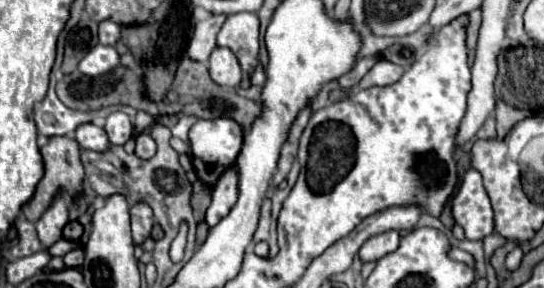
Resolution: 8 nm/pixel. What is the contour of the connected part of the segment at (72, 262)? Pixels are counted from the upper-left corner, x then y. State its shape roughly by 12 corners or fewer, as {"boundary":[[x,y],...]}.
{"boundary":[[74,248],[64,256],[68,268],[82,266],[82,248]]}

